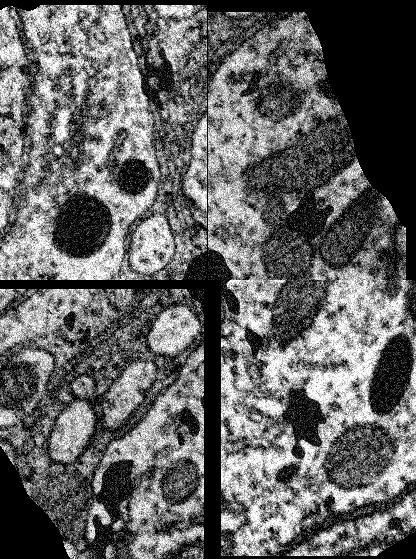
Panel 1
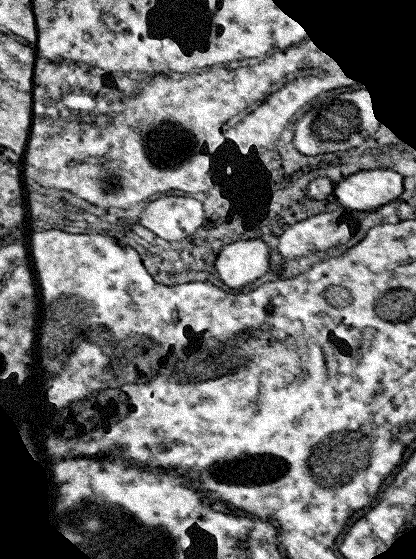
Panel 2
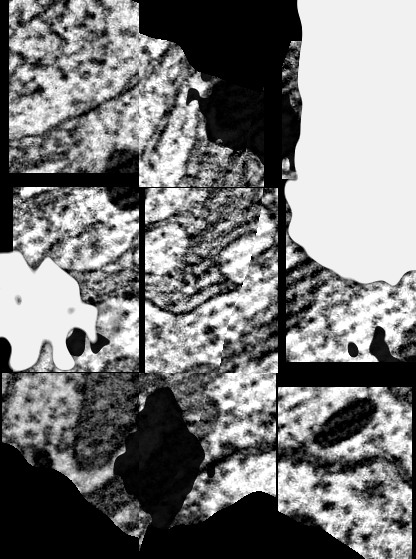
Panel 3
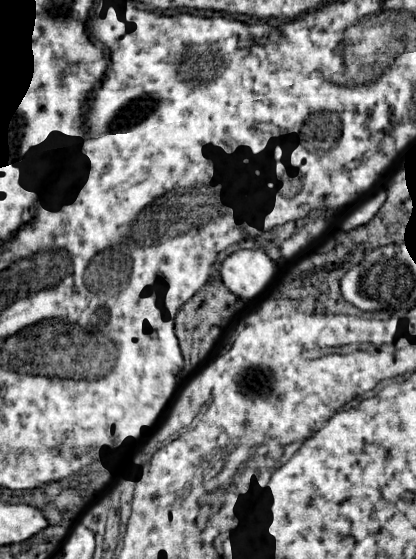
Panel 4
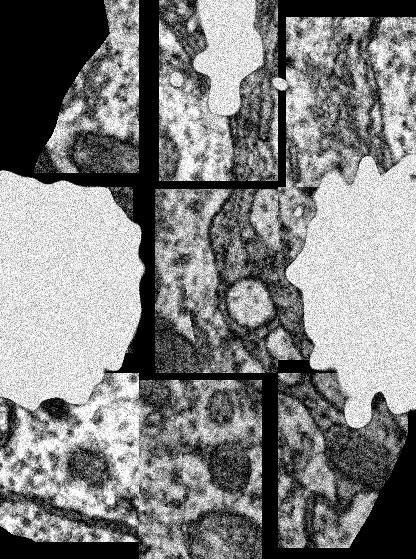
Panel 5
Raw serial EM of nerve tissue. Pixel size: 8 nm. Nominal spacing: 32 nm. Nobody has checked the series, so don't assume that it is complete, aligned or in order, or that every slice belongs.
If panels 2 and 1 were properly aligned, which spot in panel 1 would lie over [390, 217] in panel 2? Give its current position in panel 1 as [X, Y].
[94, 458]

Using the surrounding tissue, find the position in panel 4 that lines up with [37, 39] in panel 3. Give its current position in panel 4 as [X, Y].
[370, 509]

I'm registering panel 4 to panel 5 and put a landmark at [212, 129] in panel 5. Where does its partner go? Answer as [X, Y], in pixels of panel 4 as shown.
[140, 405]

